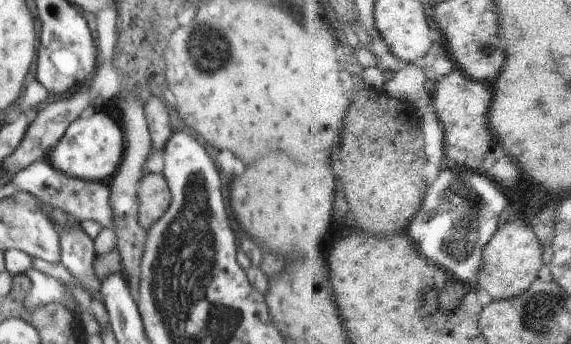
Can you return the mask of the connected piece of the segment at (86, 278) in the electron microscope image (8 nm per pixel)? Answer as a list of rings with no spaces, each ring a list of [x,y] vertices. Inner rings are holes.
[[[80,227],[72,229],[57,228],[60,245],[60,262],[68,272],[87,290],[98,292],[101,279],[95,275],[93,262],[96,257],[93,240],[80,231]]]

